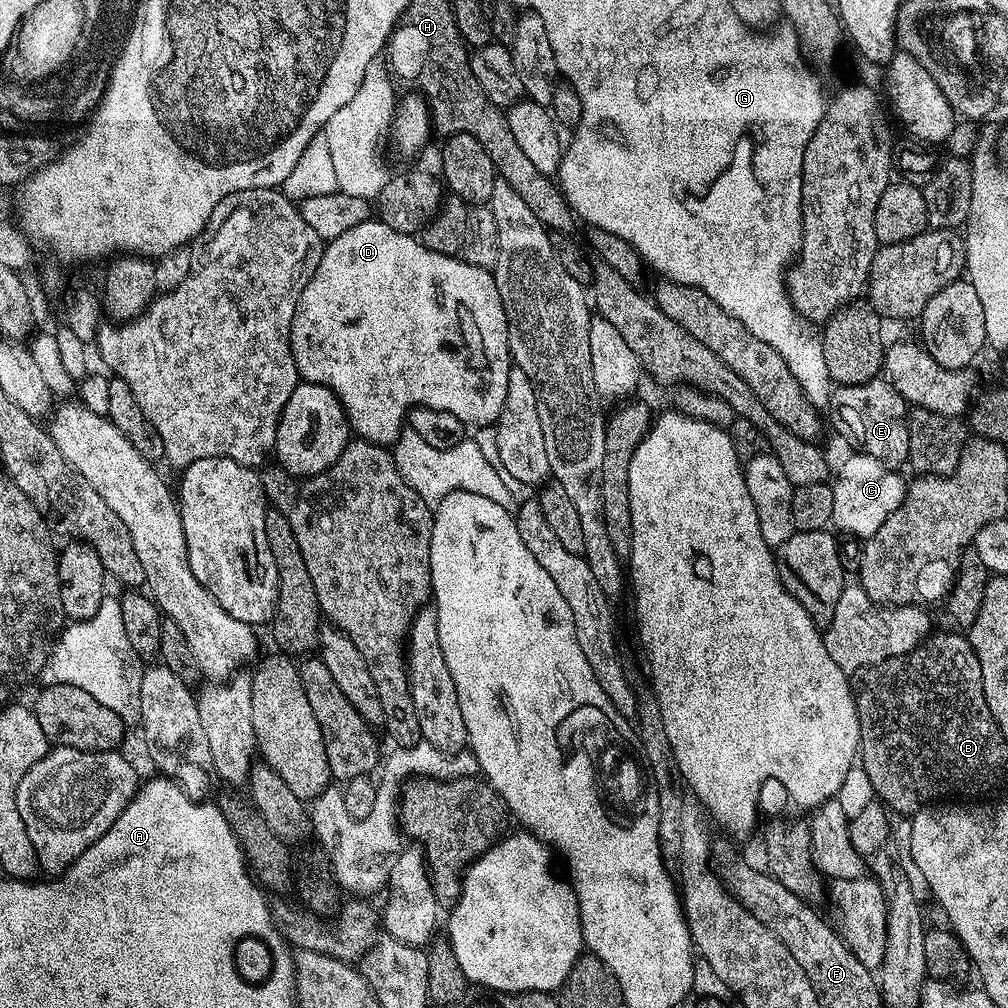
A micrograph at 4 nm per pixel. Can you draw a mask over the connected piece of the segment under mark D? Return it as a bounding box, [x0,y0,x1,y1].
[290,218,512,446]

